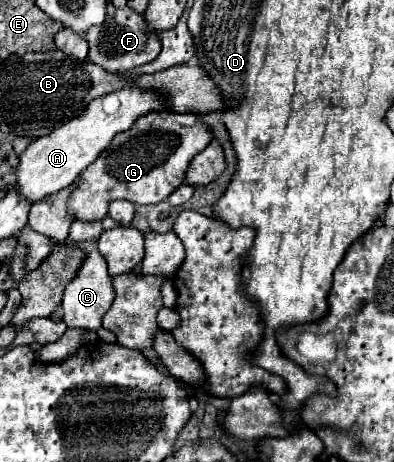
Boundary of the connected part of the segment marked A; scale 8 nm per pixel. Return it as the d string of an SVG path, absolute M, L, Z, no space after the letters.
M126 87L108 95L102 95L88 103L88 107L62 127L54 129L50 135L32 141L24 153L20 153L20 163L16 167L16 189L18 193L30 201L42 201L52 193L74 183L74 179L108 147L116 133L126 131L132 123L150 111L164 109L164 99L154 91L144 91L138 87Z

